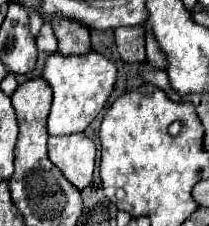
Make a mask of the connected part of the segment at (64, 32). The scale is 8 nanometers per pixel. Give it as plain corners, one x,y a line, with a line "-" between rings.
54,22
54,32
58,36
58,52
64,56
78,56
78,54
88,54
92,52
90,46
90,32
86,26
78,22

